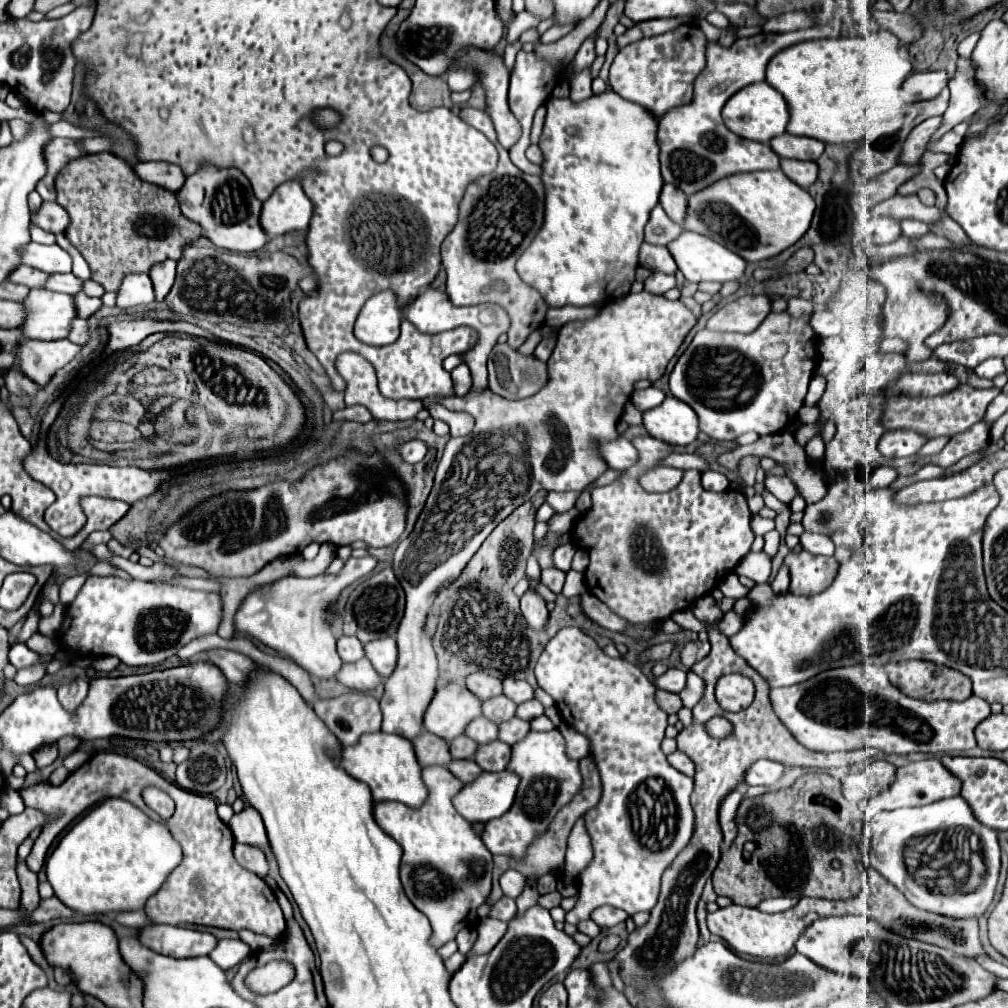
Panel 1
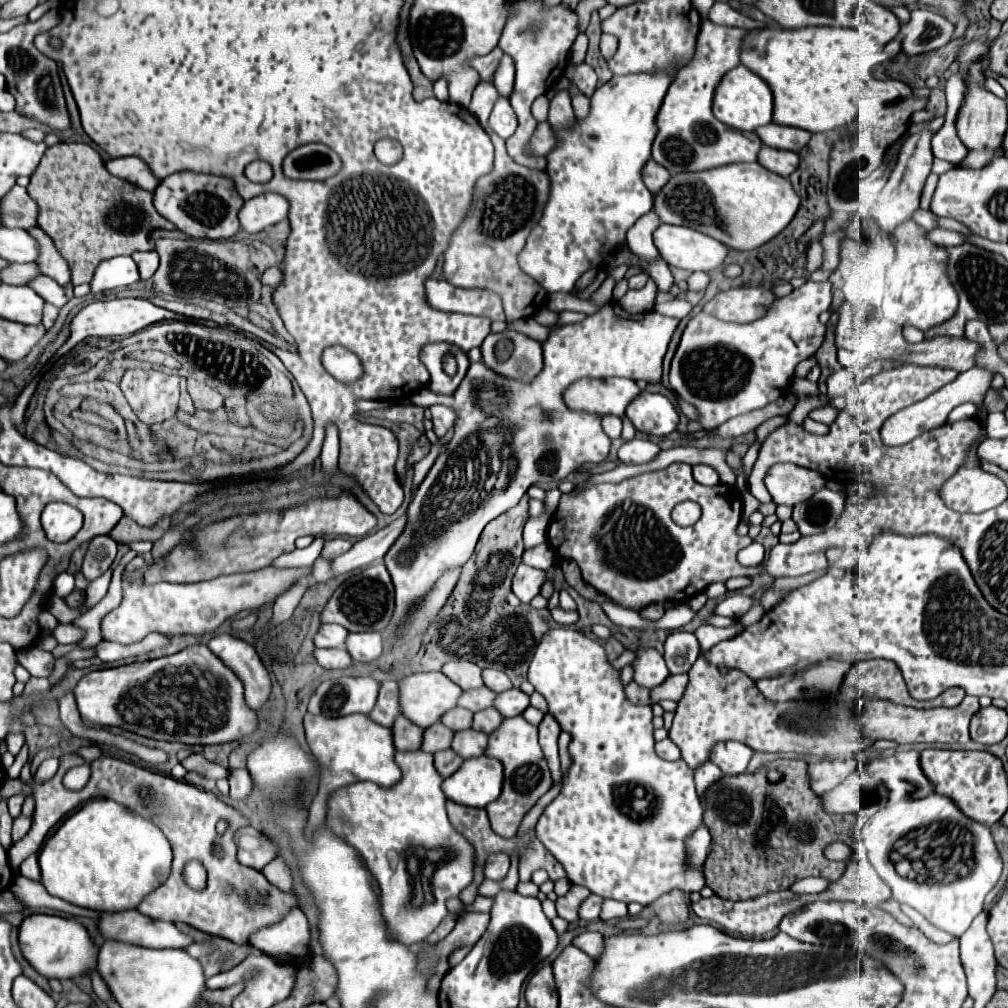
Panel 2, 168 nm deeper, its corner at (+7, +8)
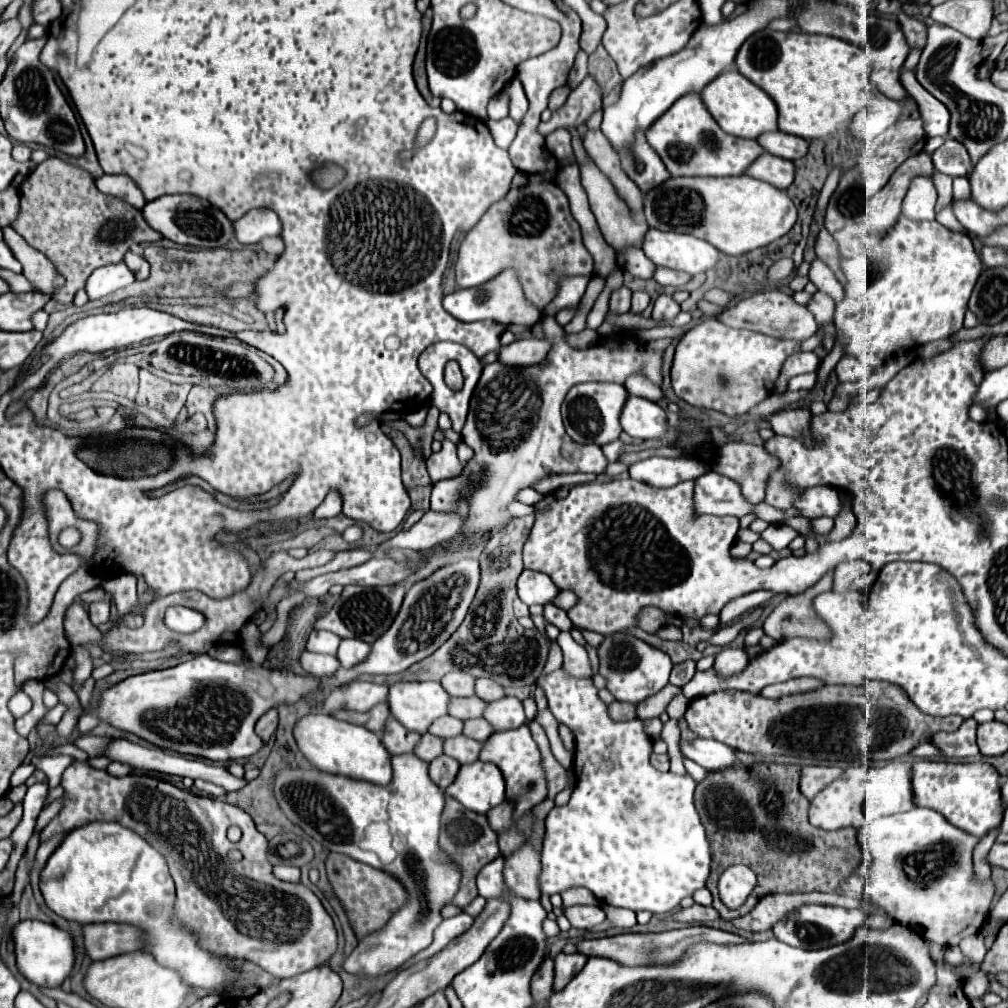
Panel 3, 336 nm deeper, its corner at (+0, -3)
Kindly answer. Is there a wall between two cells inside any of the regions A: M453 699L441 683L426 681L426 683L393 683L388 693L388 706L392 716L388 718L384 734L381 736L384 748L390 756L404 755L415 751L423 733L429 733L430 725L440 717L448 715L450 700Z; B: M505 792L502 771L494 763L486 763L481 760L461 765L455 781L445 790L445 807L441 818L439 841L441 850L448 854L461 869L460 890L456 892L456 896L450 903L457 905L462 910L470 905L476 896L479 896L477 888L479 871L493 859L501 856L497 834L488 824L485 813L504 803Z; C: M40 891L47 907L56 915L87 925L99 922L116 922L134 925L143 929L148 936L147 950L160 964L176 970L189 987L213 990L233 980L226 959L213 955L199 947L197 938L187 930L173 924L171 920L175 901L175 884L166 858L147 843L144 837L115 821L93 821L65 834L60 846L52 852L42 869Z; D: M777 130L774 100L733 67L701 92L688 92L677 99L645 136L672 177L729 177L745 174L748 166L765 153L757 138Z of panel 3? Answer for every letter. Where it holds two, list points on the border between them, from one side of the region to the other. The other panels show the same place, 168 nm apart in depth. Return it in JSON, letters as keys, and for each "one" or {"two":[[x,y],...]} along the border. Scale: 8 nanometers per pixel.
{"A":{"two":[[392,716],[408,729],[417,732],[420,736]]},"B":{"two":[[445,795],[452,796],[469,810],[484,814]]},"C":"one","D":{"two":[[701,92],[700,95],[706,109],[724,131],[736,137],[756,140]]}}

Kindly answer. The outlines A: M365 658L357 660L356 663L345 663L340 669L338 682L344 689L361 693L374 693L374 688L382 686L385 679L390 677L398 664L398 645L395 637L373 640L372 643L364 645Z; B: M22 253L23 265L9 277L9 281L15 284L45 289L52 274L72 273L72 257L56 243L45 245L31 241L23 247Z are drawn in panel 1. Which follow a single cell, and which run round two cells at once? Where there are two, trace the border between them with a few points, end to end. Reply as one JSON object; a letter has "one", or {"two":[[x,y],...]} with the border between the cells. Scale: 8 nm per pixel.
{"A":{"two":[[365,658],[374,669],[384,679]]},"B":{"two":[[23,265],[30,265],[46,271],[50,275]]}}

